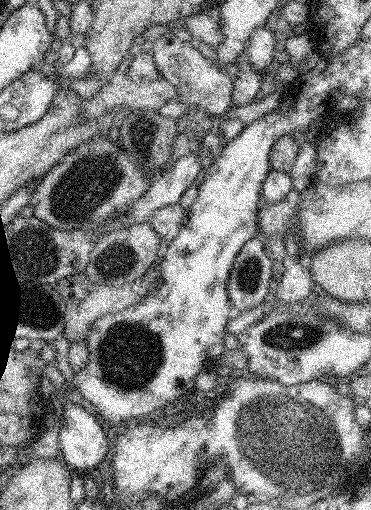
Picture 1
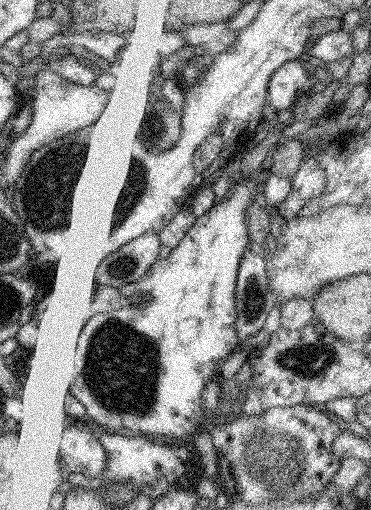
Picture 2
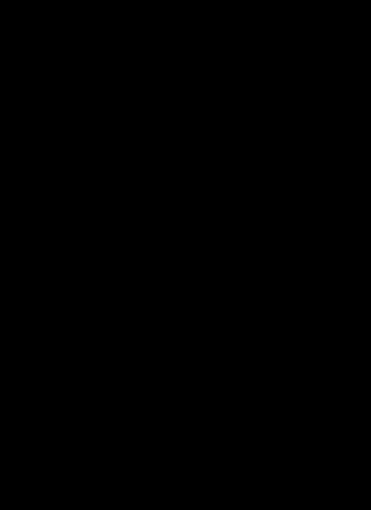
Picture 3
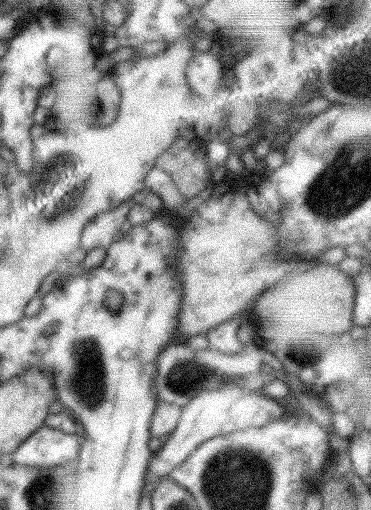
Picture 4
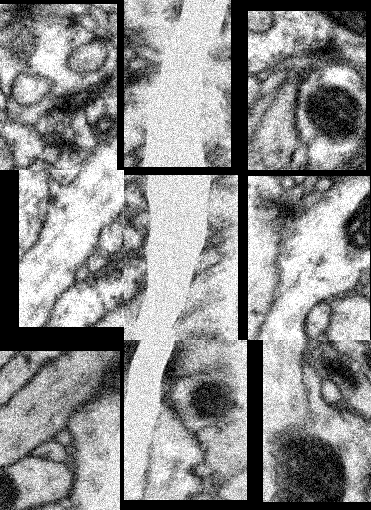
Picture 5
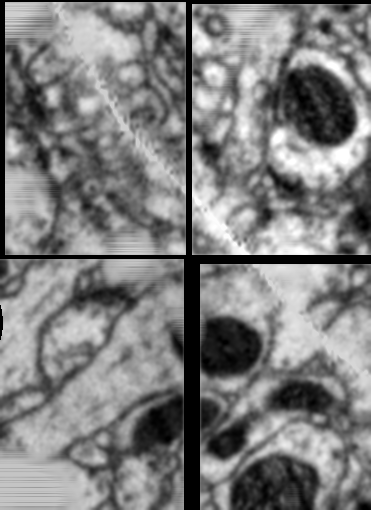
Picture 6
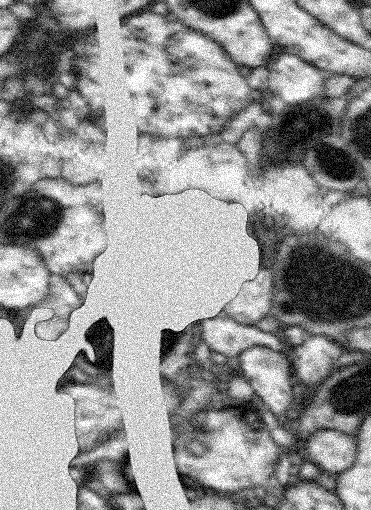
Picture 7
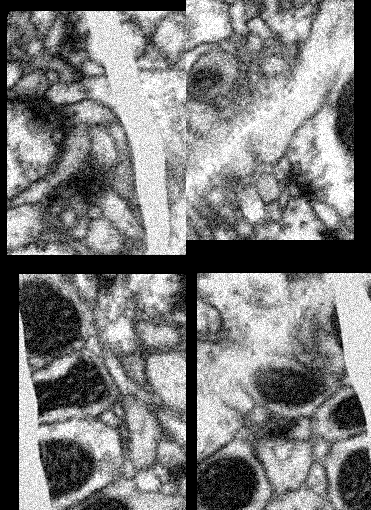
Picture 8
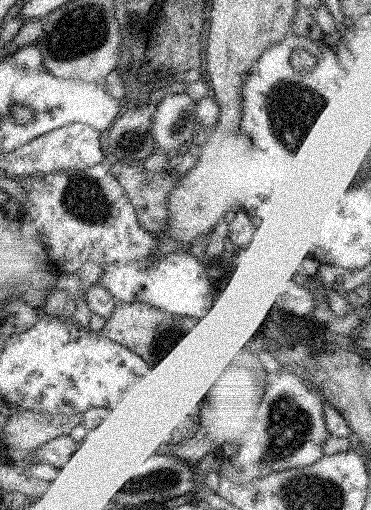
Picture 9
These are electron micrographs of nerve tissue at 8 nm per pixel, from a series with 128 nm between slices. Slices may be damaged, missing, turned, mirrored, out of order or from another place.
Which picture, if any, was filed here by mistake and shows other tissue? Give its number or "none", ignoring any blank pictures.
7

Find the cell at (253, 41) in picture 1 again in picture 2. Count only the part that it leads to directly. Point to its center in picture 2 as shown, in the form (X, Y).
(289, 84)

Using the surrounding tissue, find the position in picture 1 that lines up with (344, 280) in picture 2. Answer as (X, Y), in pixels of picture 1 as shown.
(350, 255)

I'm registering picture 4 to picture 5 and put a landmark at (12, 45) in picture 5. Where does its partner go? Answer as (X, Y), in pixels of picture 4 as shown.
(6, 33)

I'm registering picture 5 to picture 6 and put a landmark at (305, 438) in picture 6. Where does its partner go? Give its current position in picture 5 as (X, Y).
(325, 413)

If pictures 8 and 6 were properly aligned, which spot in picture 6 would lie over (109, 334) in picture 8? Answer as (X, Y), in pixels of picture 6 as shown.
(296, 336)

